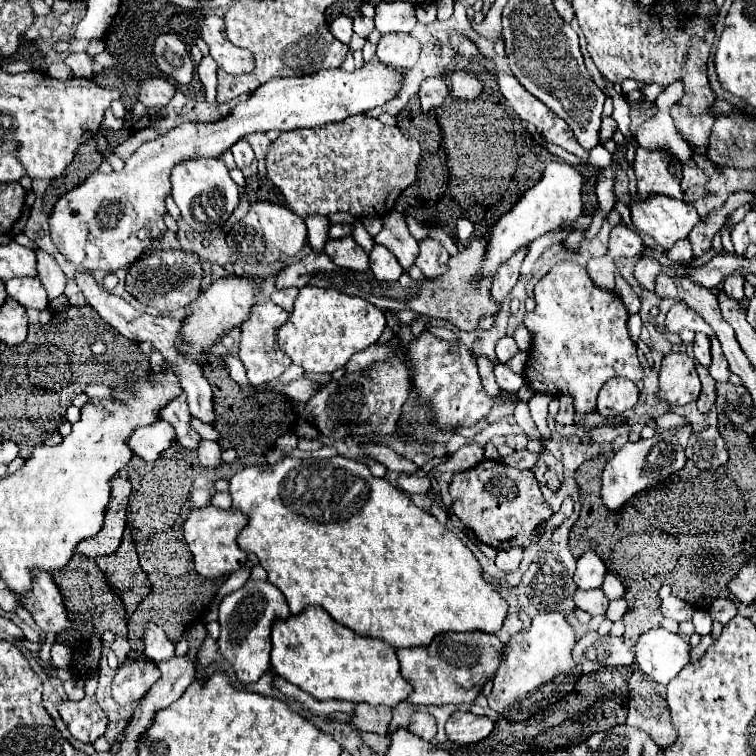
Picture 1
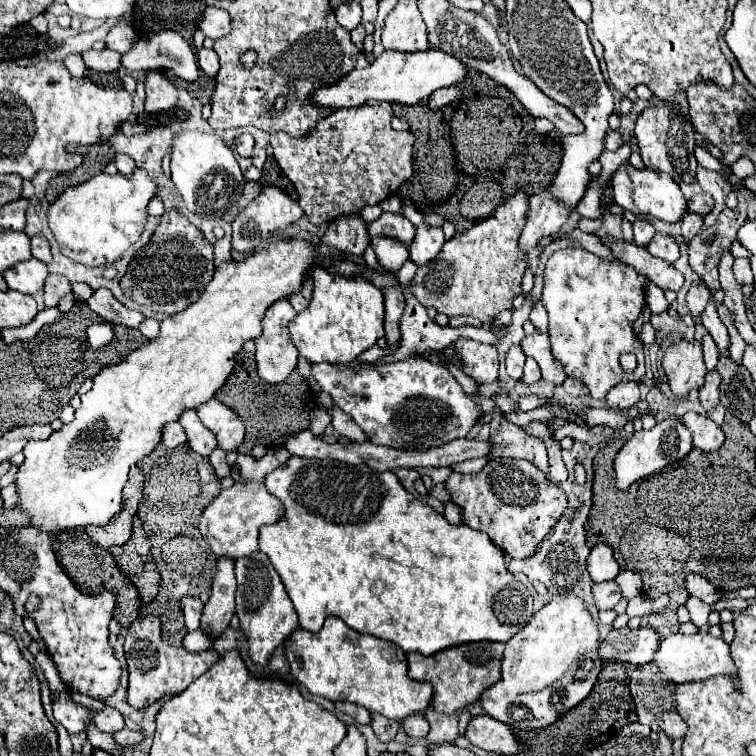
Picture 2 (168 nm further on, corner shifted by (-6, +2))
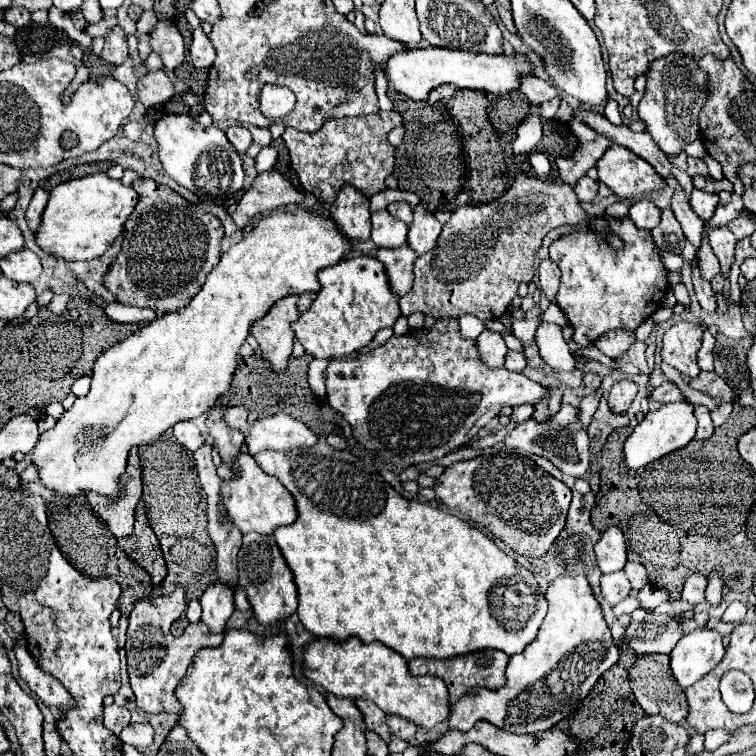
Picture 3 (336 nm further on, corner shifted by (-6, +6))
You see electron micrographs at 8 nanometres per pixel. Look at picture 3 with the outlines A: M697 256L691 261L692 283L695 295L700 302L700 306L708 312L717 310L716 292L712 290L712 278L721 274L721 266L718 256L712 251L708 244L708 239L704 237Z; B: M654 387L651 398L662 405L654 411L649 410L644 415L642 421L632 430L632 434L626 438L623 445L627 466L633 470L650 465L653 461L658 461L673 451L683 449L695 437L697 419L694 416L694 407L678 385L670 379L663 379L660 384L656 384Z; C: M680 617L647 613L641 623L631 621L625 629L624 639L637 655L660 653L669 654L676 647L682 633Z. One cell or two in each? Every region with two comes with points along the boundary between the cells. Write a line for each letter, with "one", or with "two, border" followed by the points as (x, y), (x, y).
A: two, border (697, 256), (696, 261), (700, 275), (710, 282)
B: two, border (662, 404), (671, 401), (683, 401), (689, 404)
C: one

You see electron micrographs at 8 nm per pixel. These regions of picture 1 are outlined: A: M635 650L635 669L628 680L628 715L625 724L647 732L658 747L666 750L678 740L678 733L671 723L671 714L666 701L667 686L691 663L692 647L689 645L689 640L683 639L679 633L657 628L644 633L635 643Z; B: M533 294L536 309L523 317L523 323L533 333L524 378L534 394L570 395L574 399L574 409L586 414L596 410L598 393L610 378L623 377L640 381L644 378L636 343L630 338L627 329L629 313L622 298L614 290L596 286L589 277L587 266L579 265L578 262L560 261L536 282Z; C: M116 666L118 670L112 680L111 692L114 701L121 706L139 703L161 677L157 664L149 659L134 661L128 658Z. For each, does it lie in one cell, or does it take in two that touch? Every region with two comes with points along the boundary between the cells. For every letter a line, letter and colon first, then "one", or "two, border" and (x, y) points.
A: two, border (635, 667), (638, 667), (658, 683), (666, 686)
B: one
C: one

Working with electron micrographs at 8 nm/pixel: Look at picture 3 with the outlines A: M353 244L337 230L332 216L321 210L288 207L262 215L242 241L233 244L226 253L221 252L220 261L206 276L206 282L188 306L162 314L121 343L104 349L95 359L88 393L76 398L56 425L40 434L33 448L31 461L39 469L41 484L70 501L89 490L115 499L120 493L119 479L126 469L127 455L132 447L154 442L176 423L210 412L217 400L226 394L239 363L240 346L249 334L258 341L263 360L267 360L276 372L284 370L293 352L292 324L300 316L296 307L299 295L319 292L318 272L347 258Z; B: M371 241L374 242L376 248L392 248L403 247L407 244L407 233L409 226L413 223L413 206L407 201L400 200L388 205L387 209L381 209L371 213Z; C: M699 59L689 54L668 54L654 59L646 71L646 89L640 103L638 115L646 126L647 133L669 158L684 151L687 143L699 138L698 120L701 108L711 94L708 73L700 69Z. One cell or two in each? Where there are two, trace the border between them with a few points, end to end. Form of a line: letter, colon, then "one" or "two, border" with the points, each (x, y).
A: two, border (298, 296), (288, 295), (280, 298), (251, 325), (249, 328), (250, 333)
B: two, border (386, 210), (389, 210), (409, 225)
C: one

